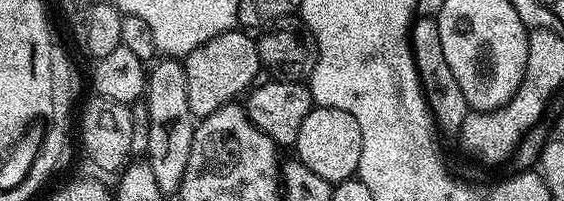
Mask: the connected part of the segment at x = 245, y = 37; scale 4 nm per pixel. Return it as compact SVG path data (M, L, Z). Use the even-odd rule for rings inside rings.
M240 28L223 32L184 55L183 65L187 76L187 104L197 120L211 116L211 112L240 99L258 81L257 73L263 70L257 38Z

